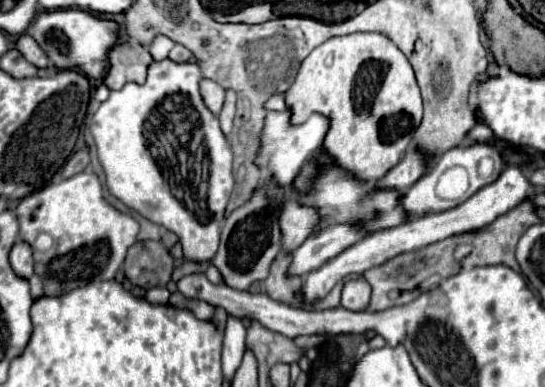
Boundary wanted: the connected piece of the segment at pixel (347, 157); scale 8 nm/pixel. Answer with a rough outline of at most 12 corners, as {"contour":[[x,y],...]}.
{"contour":[[382,33],[318,45],[286,105],[330,117],[324,151],[382,179],[422,121],[406,55]]}

